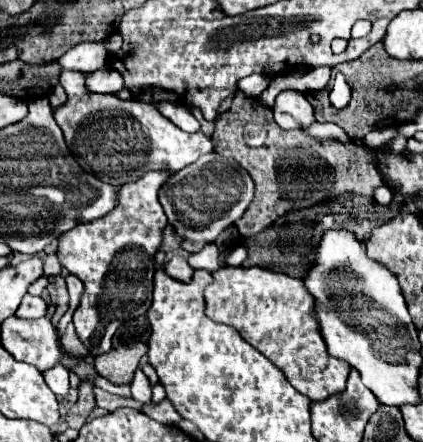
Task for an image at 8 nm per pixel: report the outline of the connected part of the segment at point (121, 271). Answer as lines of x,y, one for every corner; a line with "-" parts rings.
150,171
138,181
122,185
114,211
102,219
78,223
66,235
60,235
56,253
59,262
84,283
80,305
74,311
74,327
92,355
110,351
116,329
126,319
150,309
154,255
162,243
162,229
168,223
158,203
158,189
168,177
168,171

